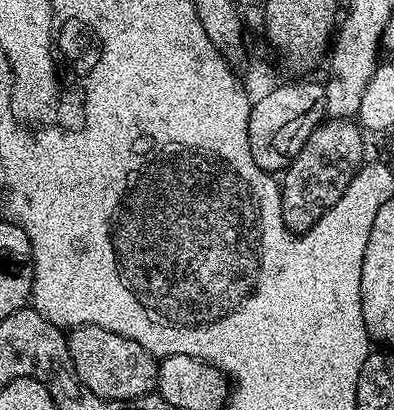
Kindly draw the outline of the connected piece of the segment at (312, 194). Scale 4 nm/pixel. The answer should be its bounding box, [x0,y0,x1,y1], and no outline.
[279,118,366,233]

